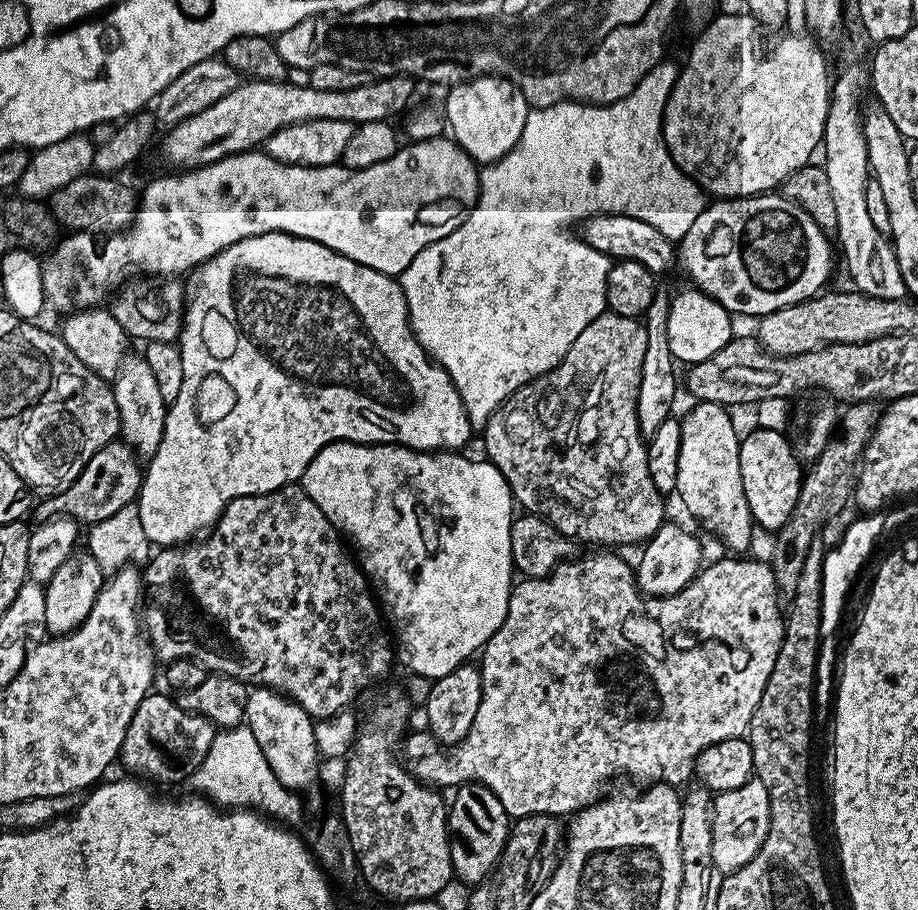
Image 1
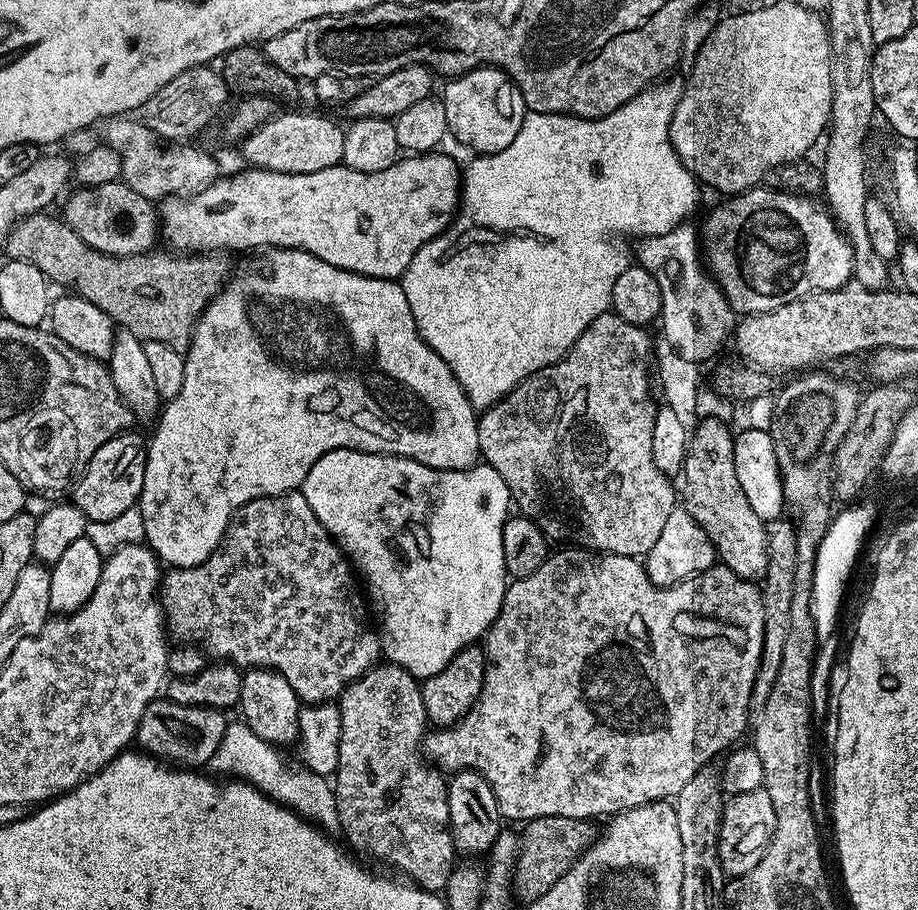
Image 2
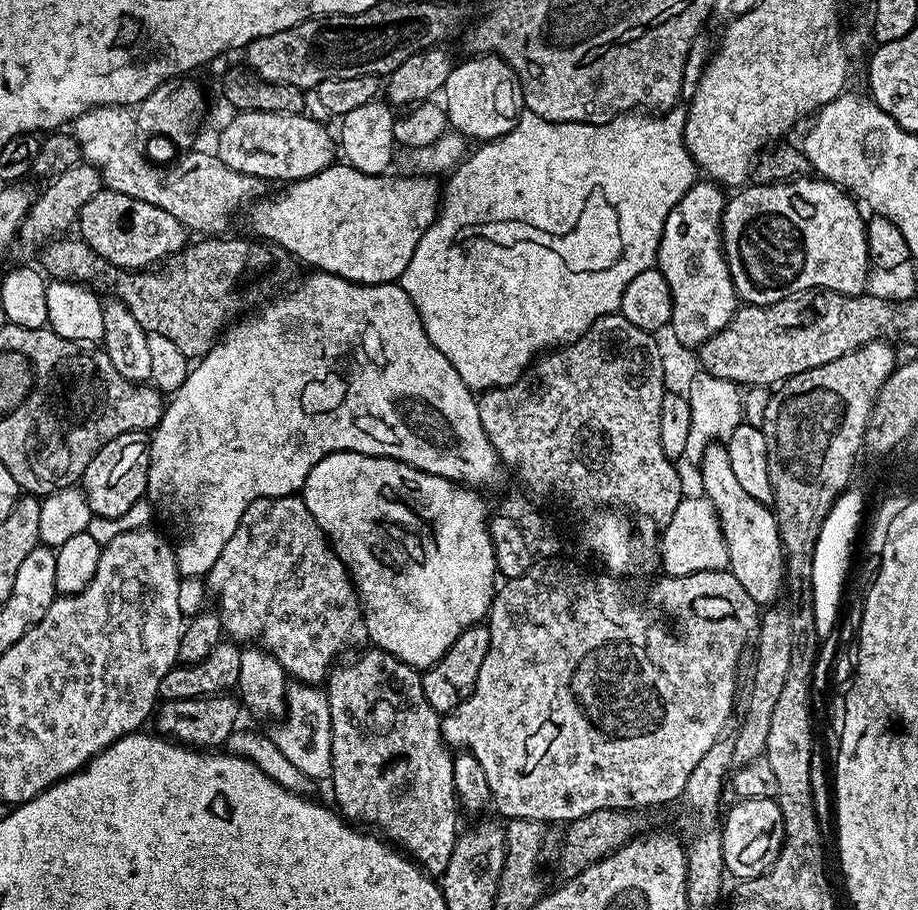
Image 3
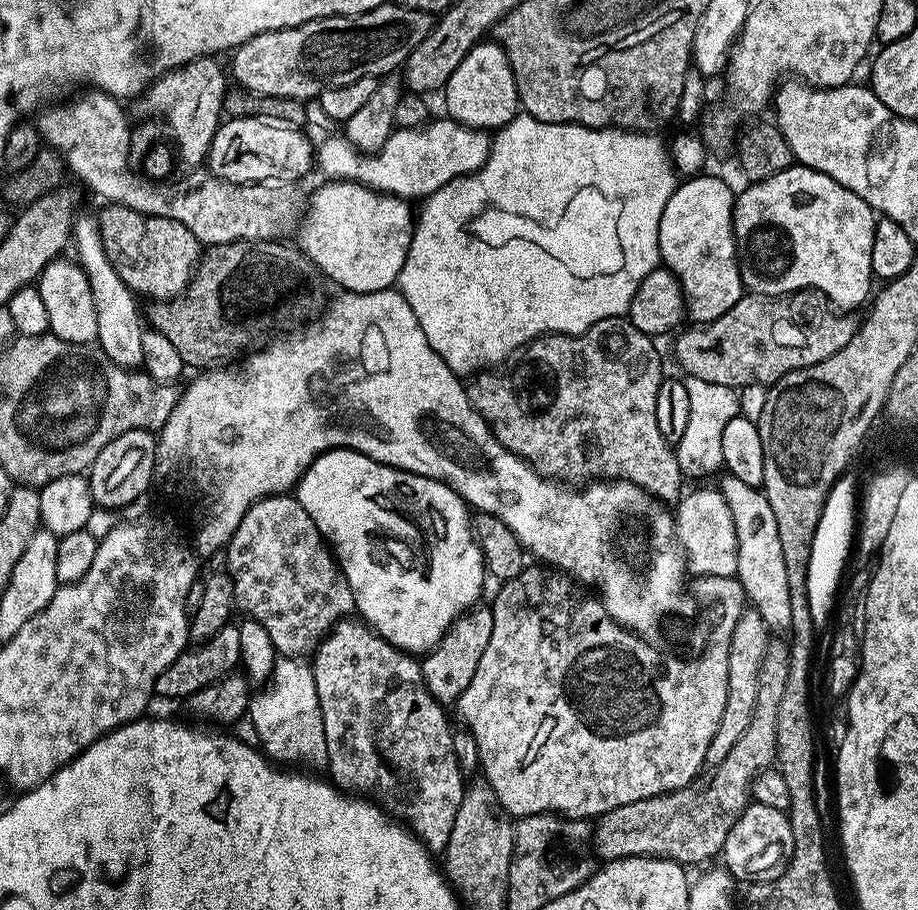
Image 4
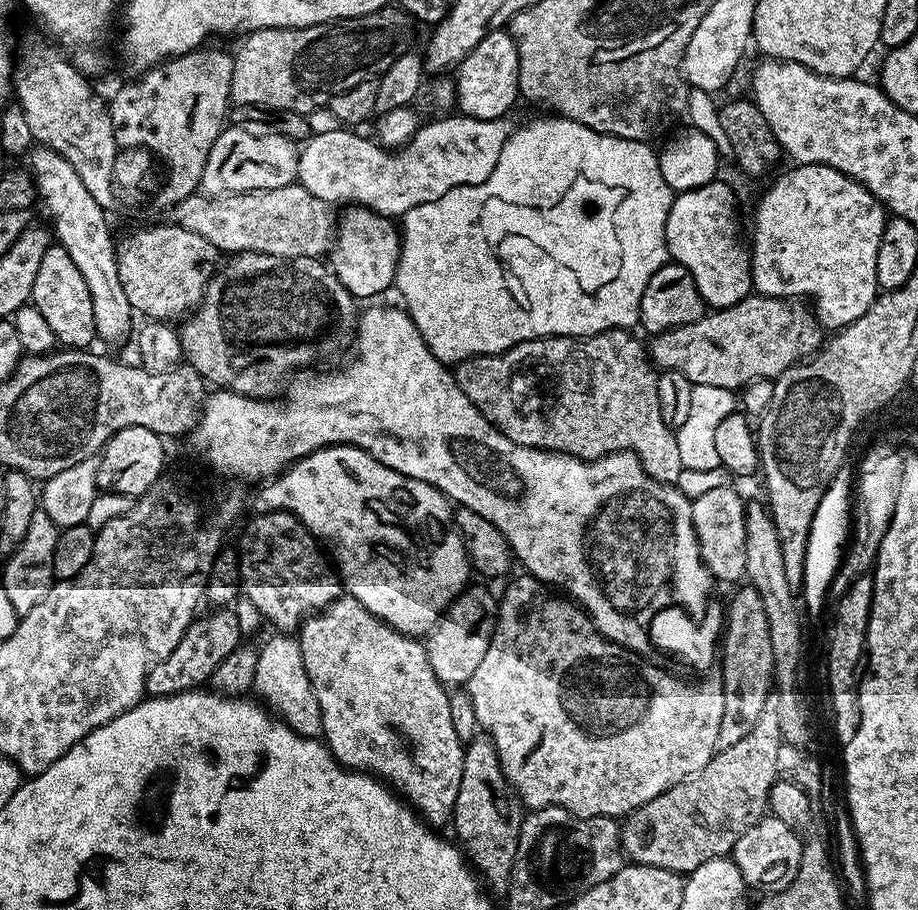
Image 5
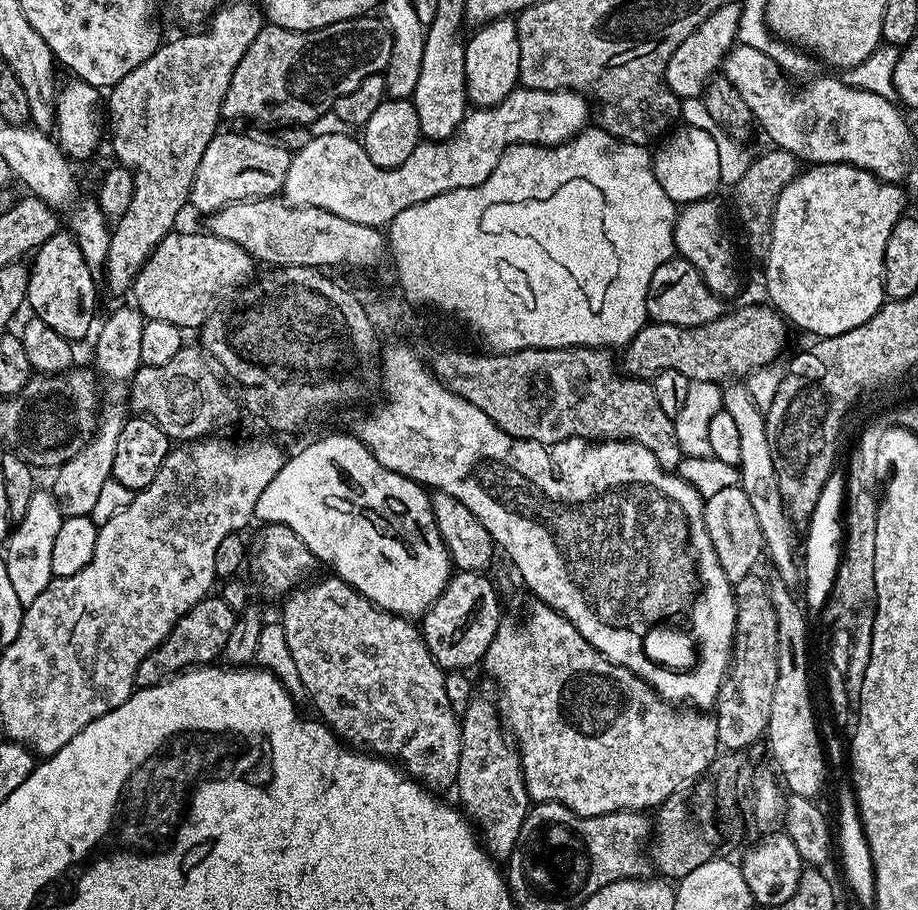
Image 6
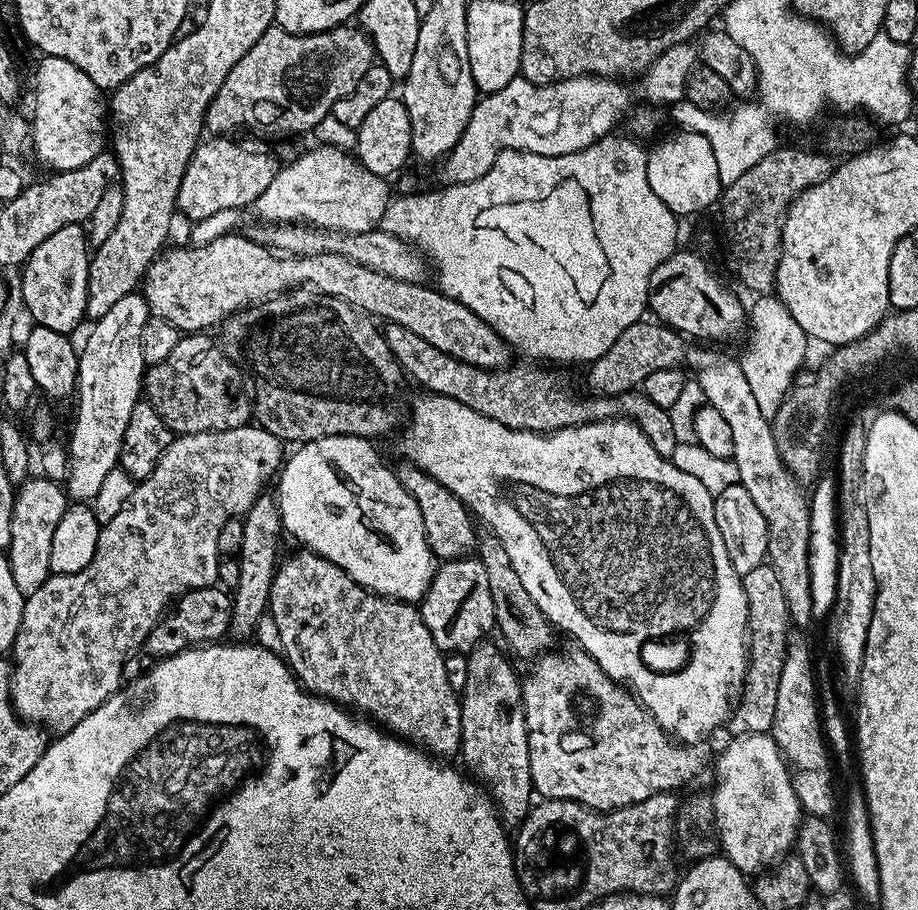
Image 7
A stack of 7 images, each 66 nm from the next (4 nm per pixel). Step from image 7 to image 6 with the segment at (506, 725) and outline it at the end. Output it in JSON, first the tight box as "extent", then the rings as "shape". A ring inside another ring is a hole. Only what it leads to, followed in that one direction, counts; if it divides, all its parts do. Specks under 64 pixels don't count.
{"extent":[455,694,530,862],"shape":[[[480,694],[473,695],[468,703],[460,723],[460,737],[462,754],[458,758],[455,799],[478,829],[489,856],[497,862],[507,862],[516,849],[522,834],[522,822],[526,822],[530,807],[524,771],[520,765],[520,749],[506,731],[497,705]]]}

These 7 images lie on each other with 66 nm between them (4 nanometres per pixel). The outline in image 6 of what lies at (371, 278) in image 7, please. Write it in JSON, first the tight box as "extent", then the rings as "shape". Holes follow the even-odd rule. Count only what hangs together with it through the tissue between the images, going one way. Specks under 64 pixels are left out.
{"extent":[130,230,258,330],"shape":[[[173,230],[168,233],[166,238],[162,238],[162,242],[158,242],[151,258],[144,263],[142,270],[136,276],[136,281],[132,283],[130,296],[136,299],[133,300],[134,307],[139,310],[145,320],[174,322],[174,326],[178,326],[182,330],[189,330],[188,328],[196,330],[210,315],[213,308],[217,307],[218,301],[221,299],[219,296],[227,288],[239,289],[257,275],[258,264],[250,253],[242,250],[242,246],[238,246],[234,242],[226,242],[224,238],[218,238],[204,230],[201,232],[180,231]]]}

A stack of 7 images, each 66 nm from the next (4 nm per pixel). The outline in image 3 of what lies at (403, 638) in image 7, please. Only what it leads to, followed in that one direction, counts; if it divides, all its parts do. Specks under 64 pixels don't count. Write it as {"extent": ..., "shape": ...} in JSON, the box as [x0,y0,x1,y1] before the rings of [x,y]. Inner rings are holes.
{"extent":[326,646,458,878],"shape":[[[372,646],[369,649],[369,652],[361,651],[357,660],[333,667],[326,681],[332,731],[330,784],[332,796],[336,799],[334,804],[345,821],[375,830],[415,860],[429,876],[438,878],[450,863],[458,835],[453,753],[440,733],[442,716],[430,706],[430,702],[426,702],[421,673],[417,669],[381,648]]]}

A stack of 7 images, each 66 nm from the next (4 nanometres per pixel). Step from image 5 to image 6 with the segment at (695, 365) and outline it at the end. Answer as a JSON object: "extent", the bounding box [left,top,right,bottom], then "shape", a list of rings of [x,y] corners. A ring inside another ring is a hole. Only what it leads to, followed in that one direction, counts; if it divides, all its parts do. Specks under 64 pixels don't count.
{"extent":[623,304,790,383],"shape":[[[748,304],[736,313],[725,311],[714,322],[693,328],[649,322],[623,349],[623,371],[638,380],[651,381],[662,370],[678,370],[690,382],[717,383],[732,382],[754,370],[767,368],[781,359],[780,351],[790,328],[775,308],[764,304]]]}

